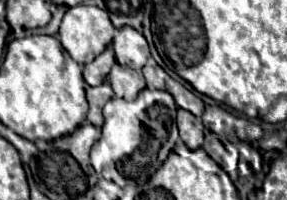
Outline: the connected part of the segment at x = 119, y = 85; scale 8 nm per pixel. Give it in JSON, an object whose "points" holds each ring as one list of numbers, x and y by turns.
{"points":[[115,63,115,67,109,73,109,83,115,91,117,97,123,97,127,101,135,99,135,95,145,89,145,79,143,79,142,71,135,71,122,67,119,63]]}

